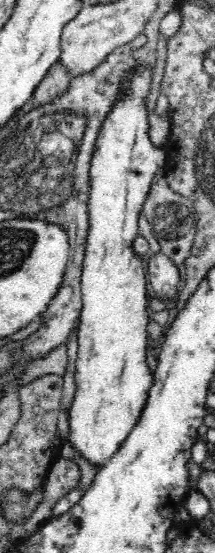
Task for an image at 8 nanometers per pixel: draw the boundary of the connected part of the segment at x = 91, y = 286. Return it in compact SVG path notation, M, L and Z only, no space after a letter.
M136 65L132 73L124 79L122 87L111 101L110 111L98 129L94 141L94 153L90 157L90 179L86 189L86 215L88 231L82 259L81 310L78 325L78 358L75 361L75 396L68 410L70 432L65 438L96 469L118 451L122 441L133 431L145 406L154 374L147 365L146 327L150 320L147 312L149 286L146 264L140 261L133 243L138 237L138 217L143 211L150 186L160 169L164 169L166 152L164 147L156 147L148 137L148 105L146 97L152 87L152 69Z

